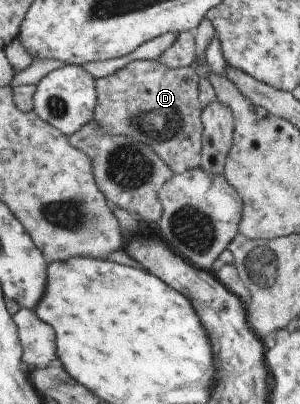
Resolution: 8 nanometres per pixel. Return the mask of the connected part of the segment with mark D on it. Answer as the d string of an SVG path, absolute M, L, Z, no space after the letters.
M208 17L197 27L197 61L192 66L171 68L160 60L134 60L117 72L97 79L98 103L93 121L109 134L134 138L148 144L166 161L176 174L184 173L201 166L203 154L203 106L200 99L199 81L204 68L203 59L206 47L217 35L214 23Z

